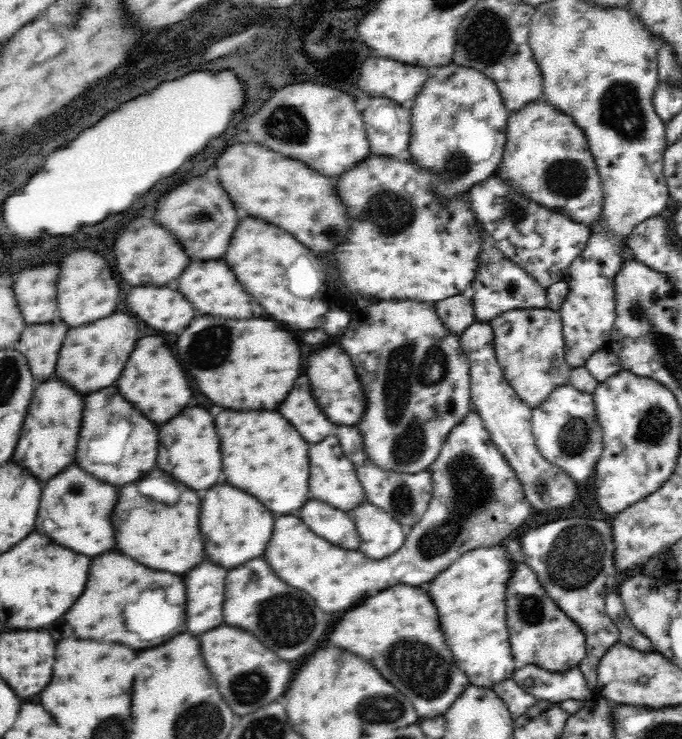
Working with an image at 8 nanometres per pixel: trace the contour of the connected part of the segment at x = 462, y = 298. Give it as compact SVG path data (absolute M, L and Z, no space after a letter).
M470 292L458 294L438 300L435 308L438 309L439 316L443 323L451 328L452 332L462 333L468 328L472 328L478 323L475 317L474 301Z

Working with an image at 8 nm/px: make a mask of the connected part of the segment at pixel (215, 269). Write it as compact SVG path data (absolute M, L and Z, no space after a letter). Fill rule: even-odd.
M220 260L192 262L178 278L178 284L180 284L180 292L184 292L188 300L192 300L198 312L208 312L212 316L226 316L226 318L262 316L262 306L242 288L230 266Z

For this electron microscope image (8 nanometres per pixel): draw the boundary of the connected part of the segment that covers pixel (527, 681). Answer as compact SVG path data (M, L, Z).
M524 666L516 669L511 679L536 699L550 703L562 703L568 699L590 700L597 693L591 693L582 671L572 668L563 673L552 673L538 666Z

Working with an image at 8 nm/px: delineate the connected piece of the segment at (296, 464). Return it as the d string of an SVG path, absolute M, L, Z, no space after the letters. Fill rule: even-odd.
M226 410L216 416L216 428L224 452L224 474L230 484L244 488L244 492L252 492L252 496L264 500L268 510L280 514L290 514L308 502L308 442L286 418L282 418L282 414L268 410Z

